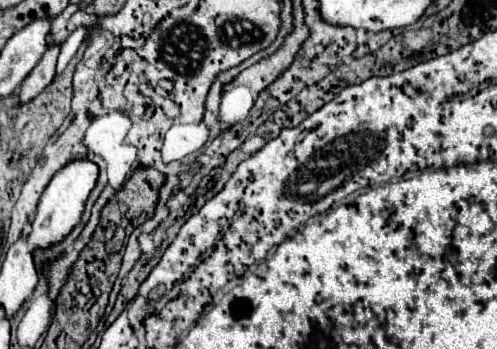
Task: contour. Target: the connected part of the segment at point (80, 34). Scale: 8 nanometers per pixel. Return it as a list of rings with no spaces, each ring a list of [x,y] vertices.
[[[82,25],[82,27],[78,27],[78,29],[62,43],[62,51],[60,51],[58,65],[56,65],[56,71],[58,71],[58,73],[62,73],[62,71],[66,69],[66,65],[68,65],[68,61],[76,55],[80,43],[86,39],[86,33],[88,33],[88,29],[86,29],[86,25]]]

